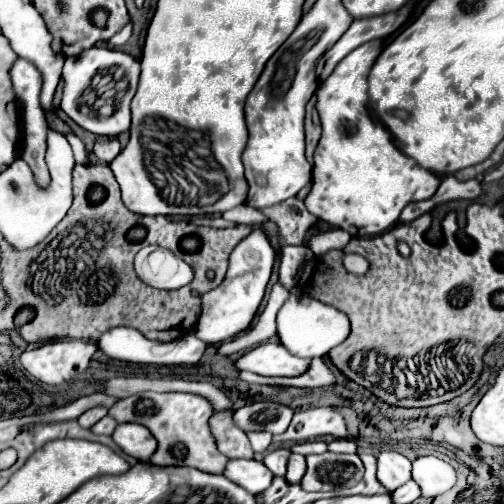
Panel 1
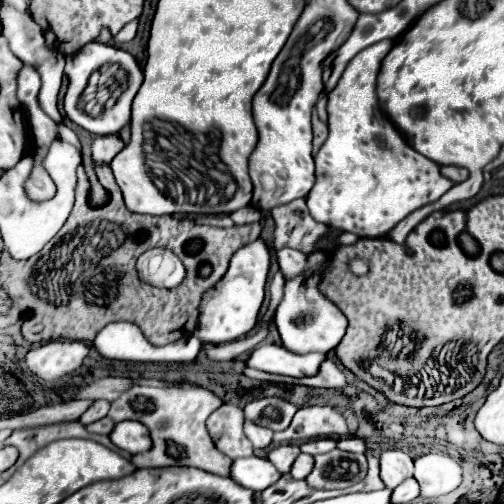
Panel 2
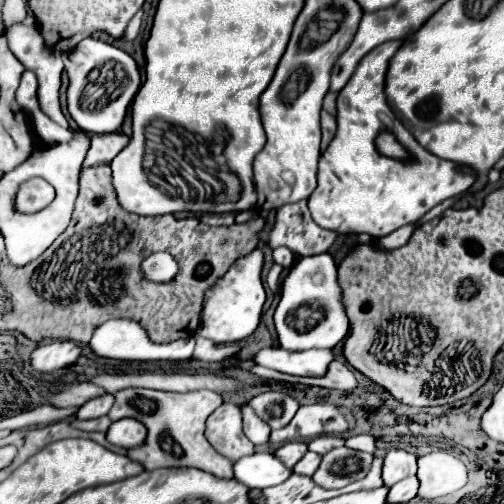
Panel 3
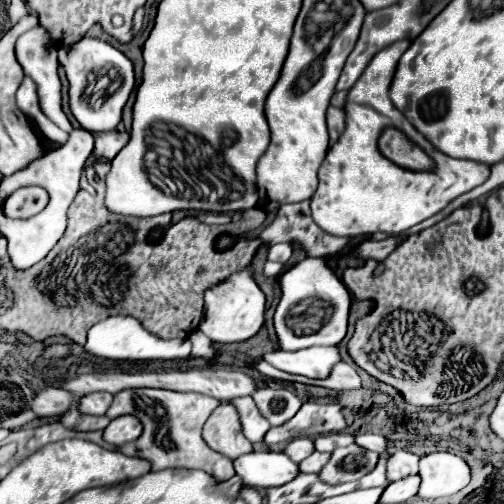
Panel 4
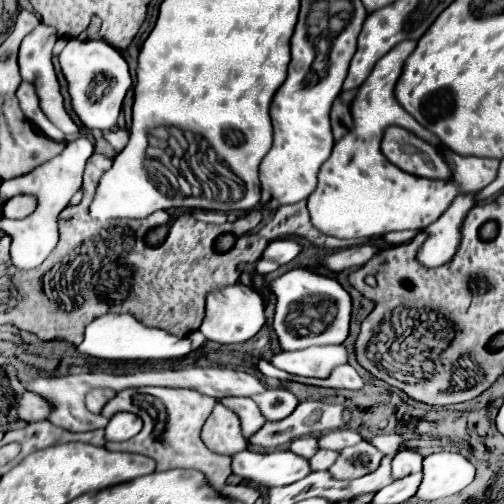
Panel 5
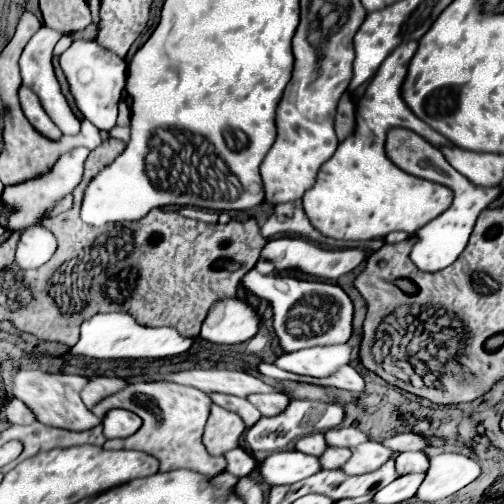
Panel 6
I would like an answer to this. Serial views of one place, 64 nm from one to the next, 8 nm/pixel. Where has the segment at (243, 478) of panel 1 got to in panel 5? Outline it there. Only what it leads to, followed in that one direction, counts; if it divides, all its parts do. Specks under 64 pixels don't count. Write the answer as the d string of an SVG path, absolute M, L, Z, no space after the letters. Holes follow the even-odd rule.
M242 450L232 456L232 472L258 486L286 486L312 472L310 460L290 450L256 454Z

